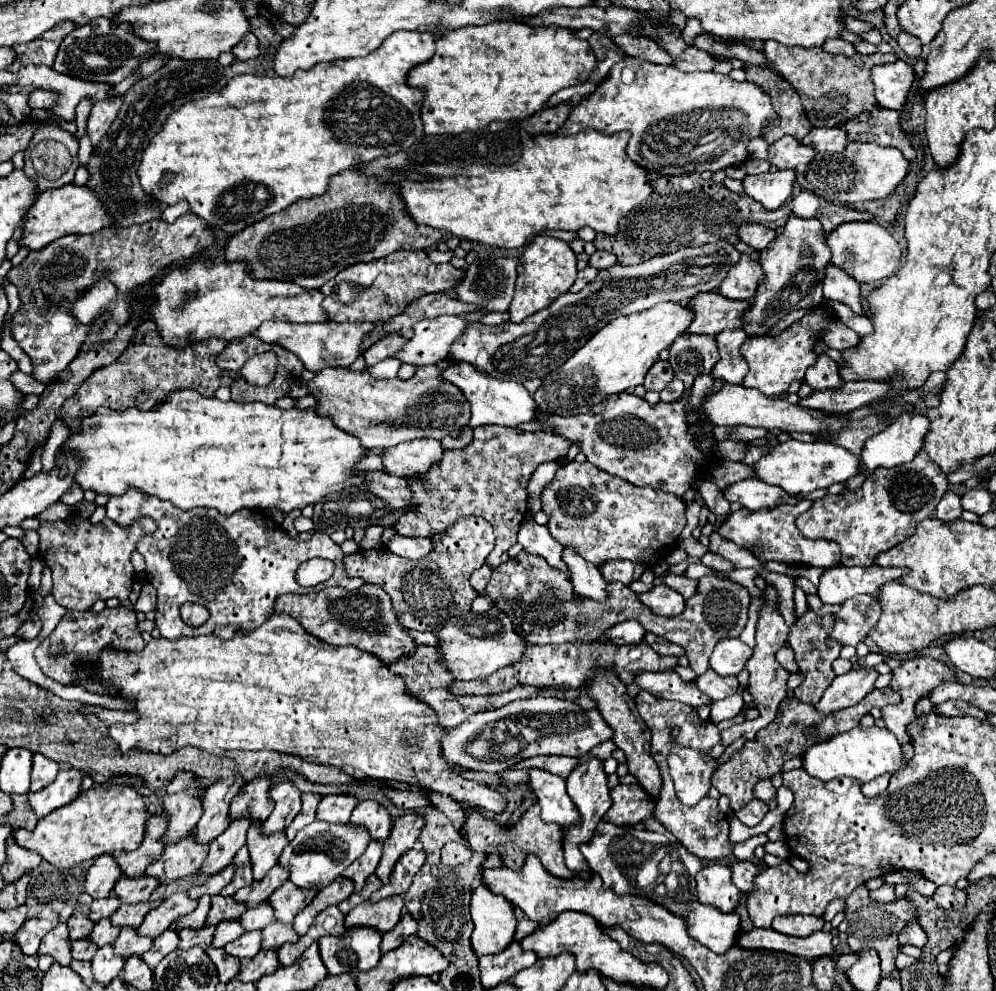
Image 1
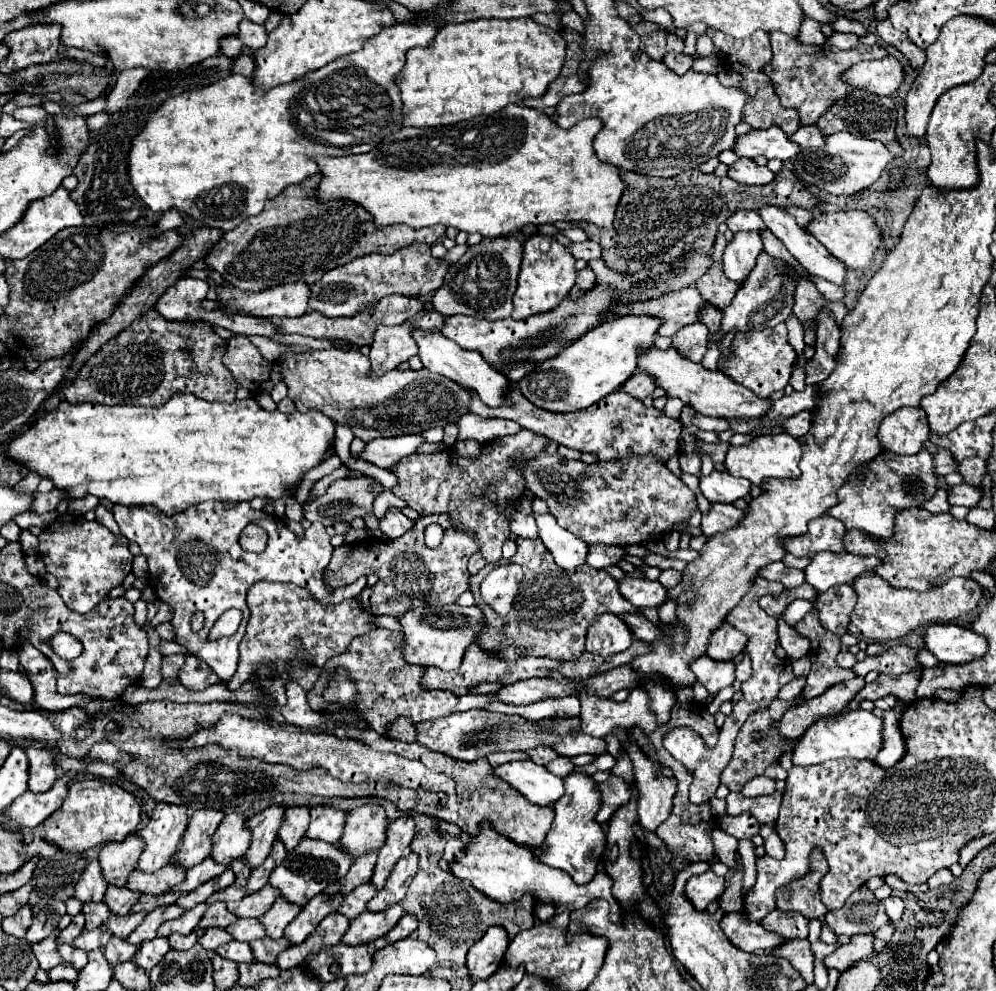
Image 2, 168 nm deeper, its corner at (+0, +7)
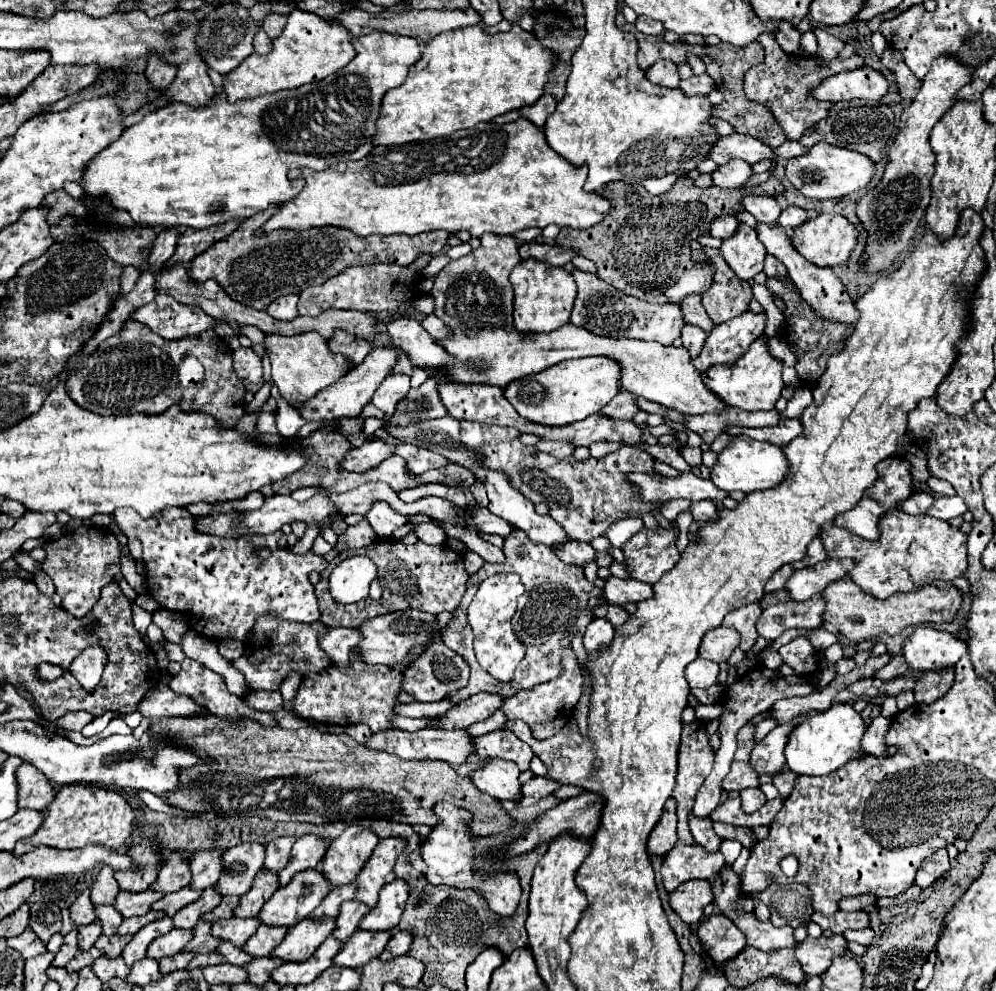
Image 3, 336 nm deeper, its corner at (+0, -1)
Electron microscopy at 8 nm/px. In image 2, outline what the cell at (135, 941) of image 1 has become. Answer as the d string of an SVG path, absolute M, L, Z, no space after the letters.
M111 936L109 942L107 942L107 946L103 948L103 952L105 952L107 962L109 962L111 966L115 966L115 964L119 964L119 962L127 962L127 960L131 960L131 958L135 956L137 948L139 948L139 946L129 944L129 942L123 940L123 938L115 938L115 936Z

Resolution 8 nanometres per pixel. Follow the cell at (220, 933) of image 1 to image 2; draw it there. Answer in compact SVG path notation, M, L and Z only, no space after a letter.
M207 930L201 938L199 938L199 944L205 948L205 950L217 950L221 944L227 944L231 942L231 934L227 934L227 930Z

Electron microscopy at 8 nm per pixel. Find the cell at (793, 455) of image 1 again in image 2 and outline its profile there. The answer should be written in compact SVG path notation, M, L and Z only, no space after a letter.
M765 434L753 438L745 446L731 446L725 458L725 468L733 476L741 476L751 480L753 484L761 484L763 478L797 478L801 474L799 470L799 460L803 454L803 444L791 434Z

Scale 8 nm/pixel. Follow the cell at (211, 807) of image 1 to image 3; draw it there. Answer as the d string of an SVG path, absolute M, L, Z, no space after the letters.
M173 852L169 856L169 860L159 868L159 876L151 884L151 890L159 890L163 894L169 894L169 892L181 890L189 882L191 882L191 870L189 870L189 862L185 860L185 854Z

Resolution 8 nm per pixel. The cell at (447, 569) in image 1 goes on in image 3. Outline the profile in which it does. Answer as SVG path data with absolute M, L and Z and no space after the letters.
M375 540L371 546L359 548L359 550L349 550L345 554L365 554L369 556L377 568L379 568L379 582L383 588L383 594L379 600L363 600L357 604L349 604L349 606L341 606L335 604L331 594L329 594L329 574L335 568L335 560L321 572L321 582L315 586L315 594L319 600L319 620L325 626L347 626L347 628L357 628L363 620L373 618L373 616L381 616L381 614L389 614L389 612L397 612L397 610L421 610L421 612L429 612L429 614L439 614L439 612L453 612L459 602L461 596L465 592L465 584L469 580L469 574L463 568L463 560L461 554L449 550L445 544L439 546L429 546L425 542L417 542L413 546L405 546L399 542L391 542L391 540Z

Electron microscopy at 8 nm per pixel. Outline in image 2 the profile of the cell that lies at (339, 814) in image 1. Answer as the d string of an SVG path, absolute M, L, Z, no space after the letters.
M323 804L323 806L313 806L311 808L311 824L307 830L309 838L319 838L331 844L339 844L343 826L345 826L347 814L341 808Z

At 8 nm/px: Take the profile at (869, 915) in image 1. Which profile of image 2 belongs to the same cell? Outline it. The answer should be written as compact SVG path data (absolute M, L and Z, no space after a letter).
M867 886L855 890L843 908L827 912L825 920L835 934L845 934L849 938L857 934L871 934L875 928L889 924L889 916L883 904Z

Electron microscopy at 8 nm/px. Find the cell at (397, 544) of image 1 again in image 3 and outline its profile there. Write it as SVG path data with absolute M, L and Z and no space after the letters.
M375 502L375 506L371 506L371 510L367 512L365 520L371 524L379 538L389 538L395 528L407 524L407 516L401 516L399 512L389 508L387 502Z

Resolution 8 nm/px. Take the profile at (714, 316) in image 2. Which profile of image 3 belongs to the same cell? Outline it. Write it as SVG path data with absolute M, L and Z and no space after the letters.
M695 294L695 296L687 296L685 300L681 300L681 310L683 310L685 323L699 326L707 333L714 328L715 325L701 304L701 296Z

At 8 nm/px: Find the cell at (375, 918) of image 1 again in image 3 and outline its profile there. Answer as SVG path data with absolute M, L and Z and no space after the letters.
M357 930L345 946L339 950L339 954L333 958L335 966L341 968L361 968L365 966L371 958L377 958L393 932L367 932L367 930Z

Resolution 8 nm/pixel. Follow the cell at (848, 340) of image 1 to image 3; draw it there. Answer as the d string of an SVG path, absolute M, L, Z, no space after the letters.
M767 254L767 258L765 258L765 268L763 268L763 272L771 278L771 276L777 276L777 278L787 278L787 270L785 270L785 266L775 258L775 256L771 256L771 254Z

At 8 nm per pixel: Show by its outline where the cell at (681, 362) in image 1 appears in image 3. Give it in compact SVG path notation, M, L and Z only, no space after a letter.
M685 324L685 326L683 326L683 330L681 330L683 346L691 352L691 358L695 358L695 356L701 352L705 338L707 338L707 332L705 332L705 330L701 330L699 326Z

